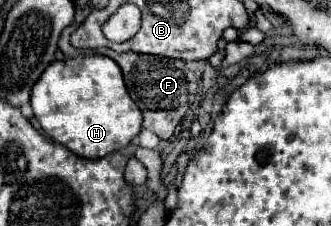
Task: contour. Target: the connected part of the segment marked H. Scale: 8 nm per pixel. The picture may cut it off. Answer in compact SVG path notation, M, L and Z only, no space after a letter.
M102 54L53 61L31 91L35 119L45 133L79 157L99 159L131 143L141 131L141 111L125 89L119 65Z

